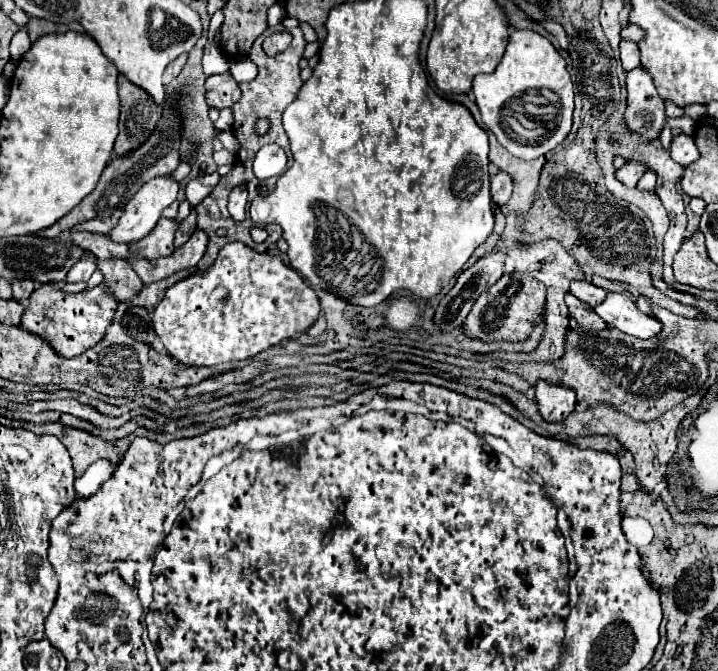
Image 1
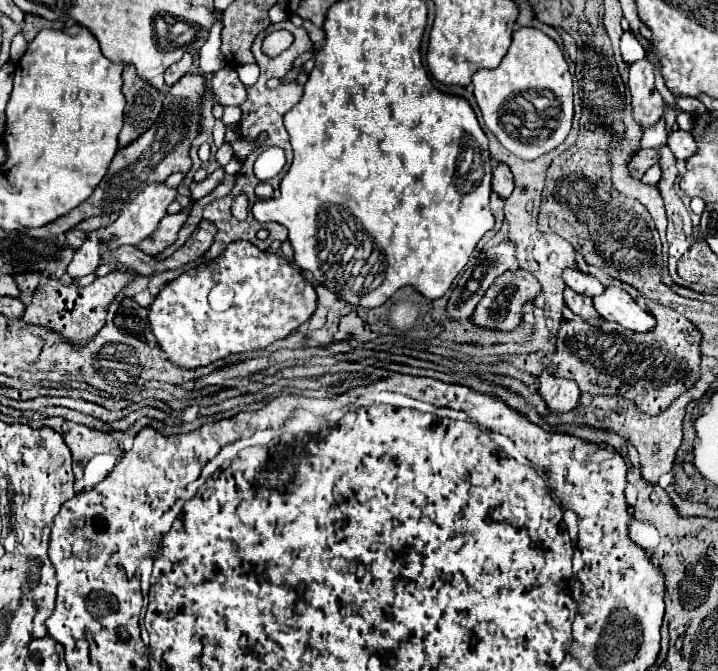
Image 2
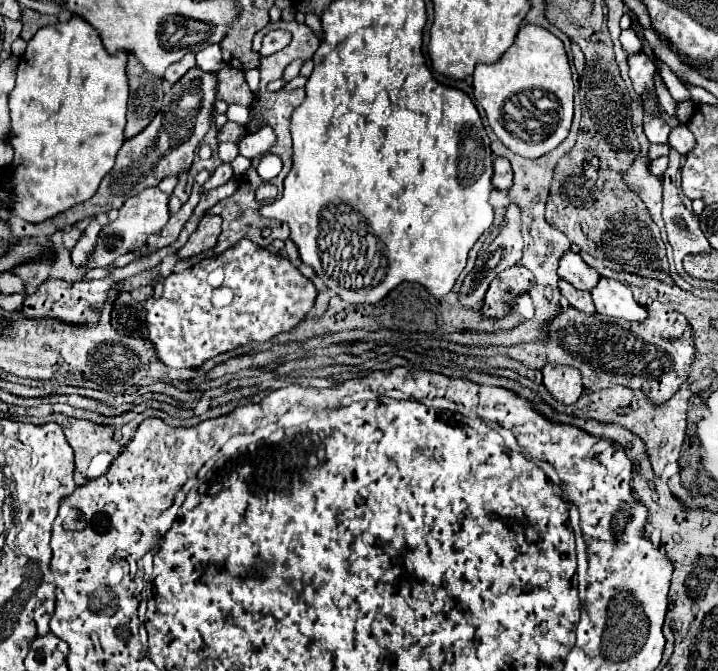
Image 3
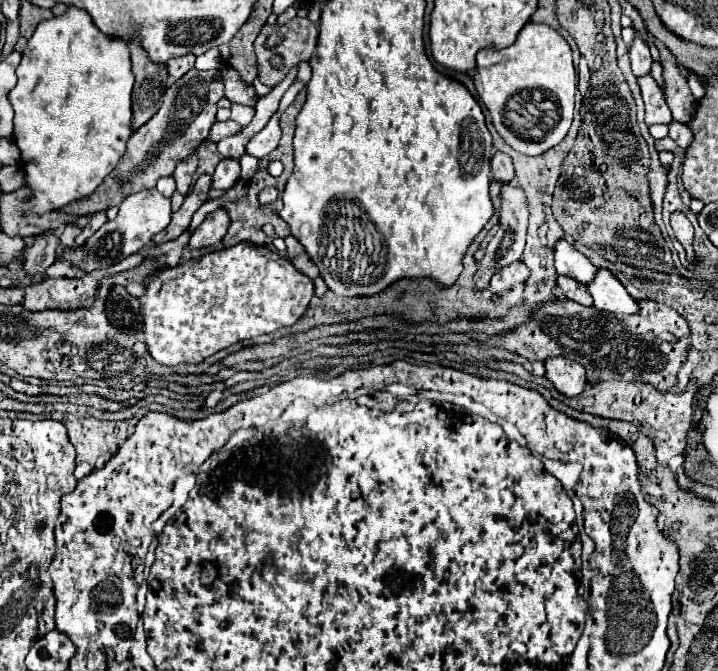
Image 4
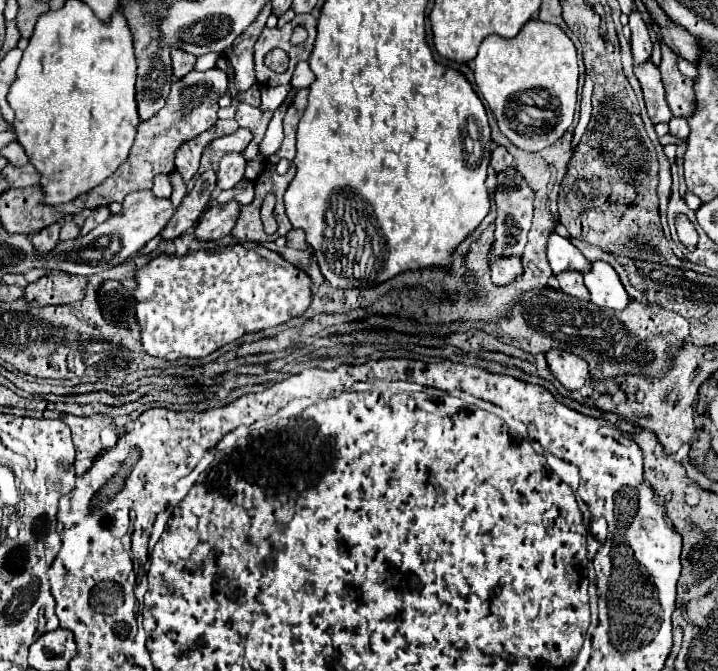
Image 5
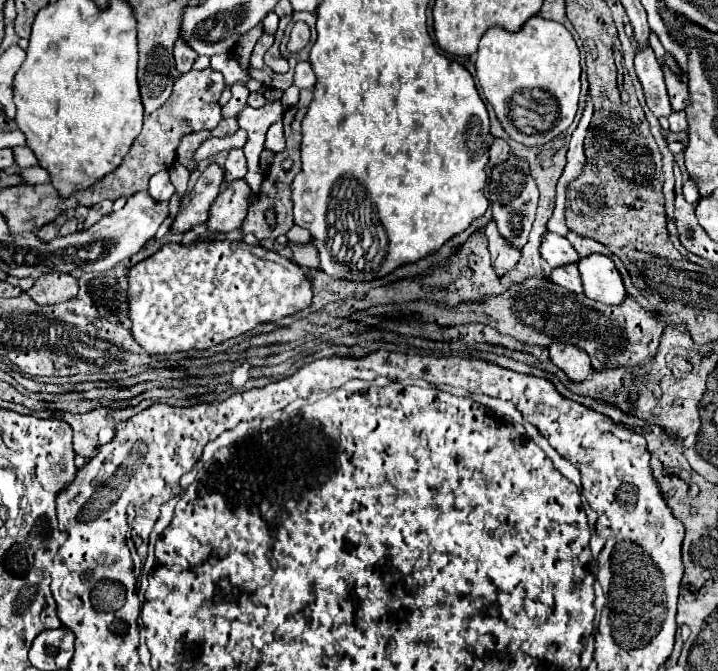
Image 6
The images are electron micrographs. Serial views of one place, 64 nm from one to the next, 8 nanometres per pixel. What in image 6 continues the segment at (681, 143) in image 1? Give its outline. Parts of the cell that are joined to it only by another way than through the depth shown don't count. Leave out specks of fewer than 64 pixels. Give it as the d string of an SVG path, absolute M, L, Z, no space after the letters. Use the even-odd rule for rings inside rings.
M672 112L668 116L668 120L670 120L670 132L686 132L688 130L688 122L686 122L684 112Z

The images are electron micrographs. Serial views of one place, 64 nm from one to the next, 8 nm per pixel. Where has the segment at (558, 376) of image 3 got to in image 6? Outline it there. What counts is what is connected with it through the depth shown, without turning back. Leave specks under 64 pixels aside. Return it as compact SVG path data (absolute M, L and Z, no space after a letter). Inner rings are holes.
M552 344L550 360L572 382L584 382L588 378L588 374L592 372L590 356L580 348L572 348L570 344Z

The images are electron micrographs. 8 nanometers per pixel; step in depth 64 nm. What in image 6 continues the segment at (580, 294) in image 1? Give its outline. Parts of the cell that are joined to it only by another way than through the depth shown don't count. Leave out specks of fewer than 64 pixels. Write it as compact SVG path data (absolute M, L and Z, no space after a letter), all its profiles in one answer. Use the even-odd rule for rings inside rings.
M552 232L544 234L540 254L550 264L550 268L560 268L566 264L578 264L580 262L580 256L572 248L572 244L564 236L552 234Z

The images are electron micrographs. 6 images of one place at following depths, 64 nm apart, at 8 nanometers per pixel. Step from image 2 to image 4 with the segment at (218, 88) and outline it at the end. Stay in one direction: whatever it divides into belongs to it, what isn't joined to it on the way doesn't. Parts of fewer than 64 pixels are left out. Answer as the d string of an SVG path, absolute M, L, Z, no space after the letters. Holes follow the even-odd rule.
M226 66L222 70L222 78L224 78L224 96L230 102L244 104L244 106L256 106L258 96L254 92L254 88L250 84L244 84L244 80L240 80L240 76L234 68Z

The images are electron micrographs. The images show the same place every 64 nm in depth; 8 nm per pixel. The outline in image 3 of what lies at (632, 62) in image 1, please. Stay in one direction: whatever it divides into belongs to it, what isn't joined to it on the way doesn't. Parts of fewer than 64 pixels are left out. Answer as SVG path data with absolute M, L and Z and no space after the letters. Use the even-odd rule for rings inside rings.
M632 28L622 30L620 42L622 42L622 48L626 50L626 54L628 54L628 56L632 56L632 54L636 54L636 52L642 52L642 50L644 50L642 42L638 40L638 36L634 34L634 30L632 30Z

